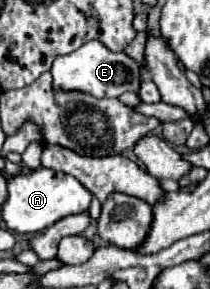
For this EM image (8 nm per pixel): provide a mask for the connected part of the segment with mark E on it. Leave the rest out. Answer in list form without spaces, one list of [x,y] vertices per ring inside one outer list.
[[[90,40],[68,56],[58,56],[52,64],[54,88],[68,88],[88,92],[92,96],[122,96],[124,92],[138,92],[142,84],[142,66],[126,52],[112,52],[100,40]]]

